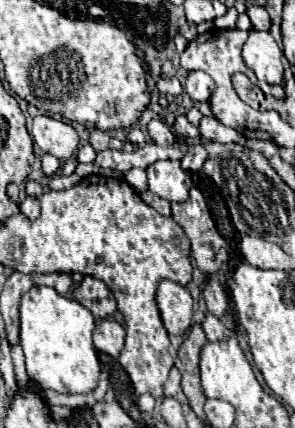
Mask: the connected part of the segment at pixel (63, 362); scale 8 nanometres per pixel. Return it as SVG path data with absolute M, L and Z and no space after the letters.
M32 287L20 303L20 345L24 349L30 381L40 389L54 389L58 393L88 393L96 389L100 377L100 361L92 347L94 327L96 319L78 301L58 295L52 287Z

